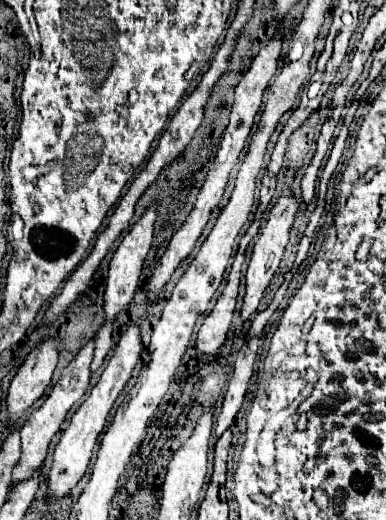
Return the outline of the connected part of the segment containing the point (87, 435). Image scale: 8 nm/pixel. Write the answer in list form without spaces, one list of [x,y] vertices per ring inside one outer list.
[[[133,323],[119,339],[115,351],[113,351],[113,357],[109,361],[109,365],[105,367],[105,371],[101,373],[101,379],[99,383],[91,389],[91,393],[87,395],[87,399],[81,403],[81,407],[73,413],[71,417],[71,423],[69,427],[63,431],[61,435],[61,441],[59,445],[55,447],[55,457],[53,457],[53,469],[49,473],[49,495],[59,499],[59,497],[65,497],[75,485],[77,481],[83,477],[83,473],[87,471],[87,465],[89,465],[89,459],[93,455],[93,445],[99,437],[99,433],[103,431],[105,427],[105,421],[107,421],[107,415],[113,407],[113,403],[117,401],[119,393],[123,391],[125,383],[129,381],[131,377],[131,371],[141,355],[141,327],[137,323]]]

